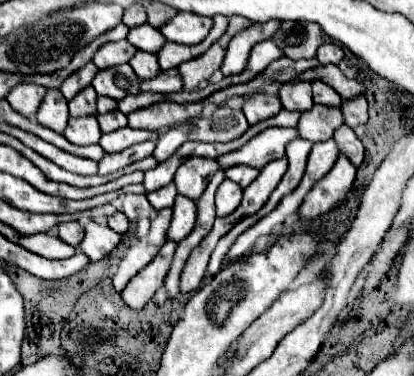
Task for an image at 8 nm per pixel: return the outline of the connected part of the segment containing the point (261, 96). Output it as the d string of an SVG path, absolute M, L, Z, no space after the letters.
M257 92L251 94L247 98L247 102L243 104L243 114L247 116L249 124L257 124L261 120L273 118L283 110L279 96L275 94L267 94L267 92Z

